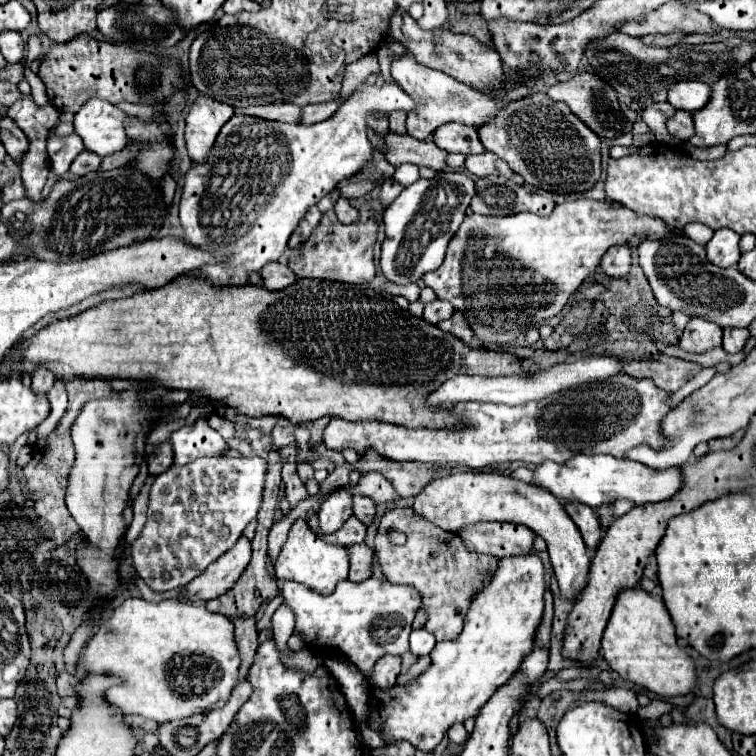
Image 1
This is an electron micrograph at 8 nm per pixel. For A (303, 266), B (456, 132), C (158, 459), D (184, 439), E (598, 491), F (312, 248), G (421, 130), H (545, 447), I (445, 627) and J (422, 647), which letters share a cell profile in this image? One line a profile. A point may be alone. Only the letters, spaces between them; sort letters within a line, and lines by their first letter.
A F
B
C
D
E
G
H
I
J

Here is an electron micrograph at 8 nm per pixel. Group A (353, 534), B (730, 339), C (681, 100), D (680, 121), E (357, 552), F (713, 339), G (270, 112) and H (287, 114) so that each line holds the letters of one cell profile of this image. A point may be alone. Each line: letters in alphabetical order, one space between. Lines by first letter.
A
B
C
D
E
F
G H

